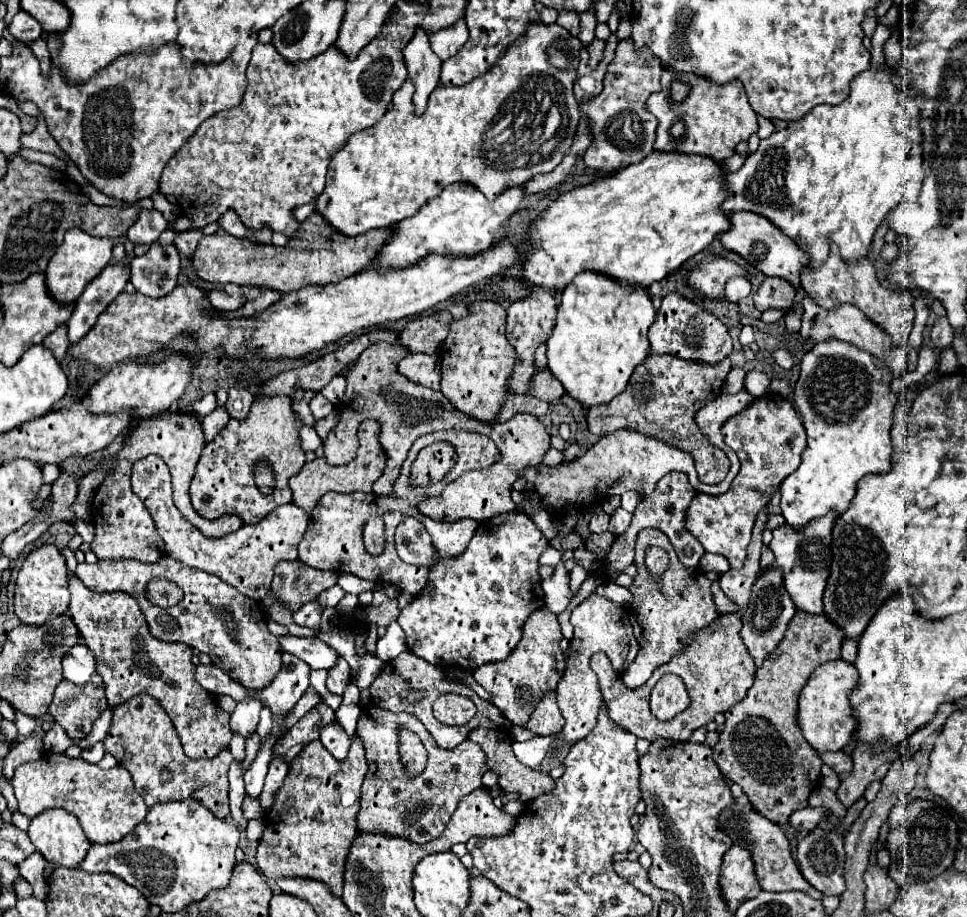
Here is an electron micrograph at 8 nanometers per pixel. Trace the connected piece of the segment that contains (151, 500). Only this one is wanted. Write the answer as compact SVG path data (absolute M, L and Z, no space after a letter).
M157 455L139 459L133 465L131 487L141 497L145 507L151 511L157 523L157 531L165 541L165 553L169 557L173 557L179 563L185 563L187 567L195 567L211 575L217 575L221 581L229 583L239 593L255 601L261 601L269 591L273 579L273 567L283 559L289 561L297 559L297 545L303 539L303 533L309 523L309 515L303 509L289 503L275 507L265 519L261 519L255 525L243 525L239 531L223 535L221 539L209 539L201 535L201 531L197 531L173 505L171 475L167 465Z

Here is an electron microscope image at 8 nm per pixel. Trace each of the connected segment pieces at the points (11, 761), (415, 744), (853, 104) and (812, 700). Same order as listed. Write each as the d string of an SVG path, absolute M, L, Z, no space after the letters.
M31 735L25 741L21 741L13 751L9 751L9 755L3 759L3 775L7 779L13 777L13 771L17 765L27 763L27 761L35 761L45 753L45 743L41 737Z
M401 731L399 741L401 741L401 747L399 747L401 761L405 763L409 775L413 777L413 775L421 773L423 767L425 767L425 761L427 761L427 751L421 745L419 737L415 733L411 733L411 731Z
M883 65L883 67L869 67L865 73L861 73L853 83L851 83L851 93L849 97L839 103L839 105L817 105L813 107L805 117L789 123L785 129L775 131L771 137L763 139L759 149L755 153L751 153L745 161L745 165L739 171L733 171L727 175L727 187L729 187L729 197L727 201L721 205L723 211L753 211L759 213L763 217L767 217L769 221L773 221L785 235L789 235L791 239L795 239L809 255L815 267L819 263L823 263L829 255L829 241L835 241L841 247L841 255L845 257L845 261L857 261L861 259L867 251L869 245L873 241L873 235L877 231L877 227L881 225L881 221L885 219L885 215L901 201L913 201L917 199L919 191L921 191L921 183L923 183L923 151L921 151L921 123L923 117L919 113L918 103L923 102L923 95L919 91L913 91L911 97L903 97L899 87L893 83L893 75L897 75L897 69L893 65Z
M837 659L837 661L827 661L819 665L809 677L805 689L801 691L799 713L797 713L799 727L805 739L809 741L809 745L819 753L839 751L847 747L857 725L857 719L853 717L853 707L849 703L849 695L853 693L857 683L859 683L859 675L855 665L843 659Z

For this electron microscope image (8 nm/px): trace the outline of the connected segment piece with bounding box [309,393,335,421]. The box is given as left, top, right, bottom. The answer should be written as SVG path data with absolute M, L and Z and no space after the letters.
M321 393L311 399L309 407L311 407L311 413L313 413L313 417L315 417L317 421L319 421L319 419L325 419L325 417L335 409L333 403L331 403L329 399L325 399Z

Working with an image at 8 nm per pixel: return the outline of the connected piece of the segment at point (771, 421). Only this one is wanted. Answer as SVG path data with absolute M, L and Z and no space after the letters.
M765 393L749 409L729 419L723 429L725 443L739 455L741 471L723 495L697 493L685 513L685 529L693 533L709 553L725 555L733 569L743 565L747 545L751 541L751 529L757 513L771 501L775 489L789 477L797 467L805 443L805 429L797 417L793 405L773 393Z

